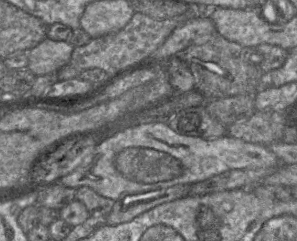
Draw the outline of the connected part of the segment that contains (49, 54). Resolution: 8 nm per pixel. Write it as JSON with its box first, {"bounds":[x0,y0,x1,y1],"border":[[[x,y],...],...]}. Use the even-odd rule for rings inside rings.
{"bounds":[28,37,74,76],"border":[[[45,37],[29,50],[28,69],[36,76],[57,72],[71,59],[74,46],[67,41],[54,41]]]}

